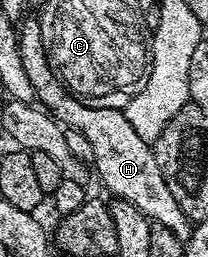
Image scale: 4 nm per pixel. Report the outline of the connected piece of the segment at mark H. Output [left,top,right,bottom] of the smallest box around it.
[17,16,192,241]

